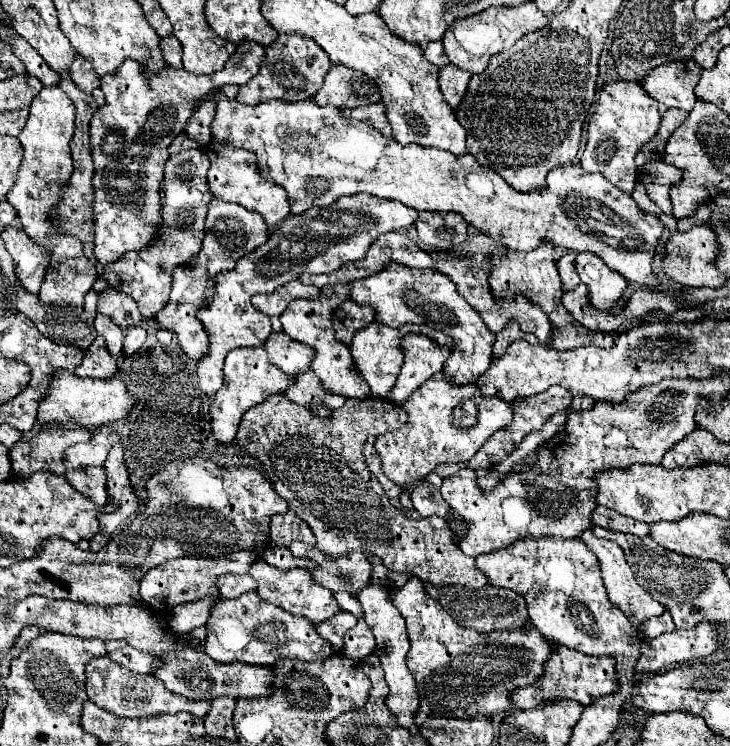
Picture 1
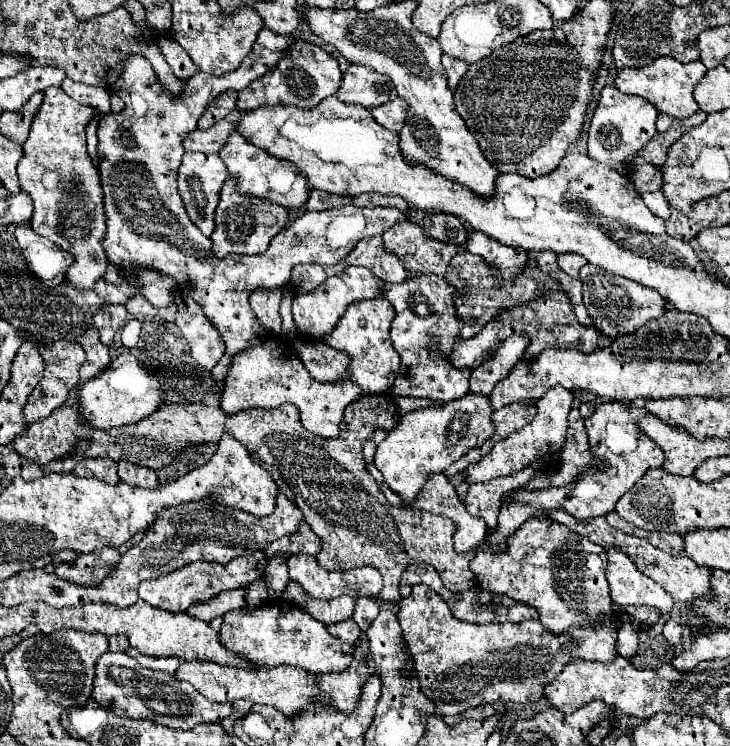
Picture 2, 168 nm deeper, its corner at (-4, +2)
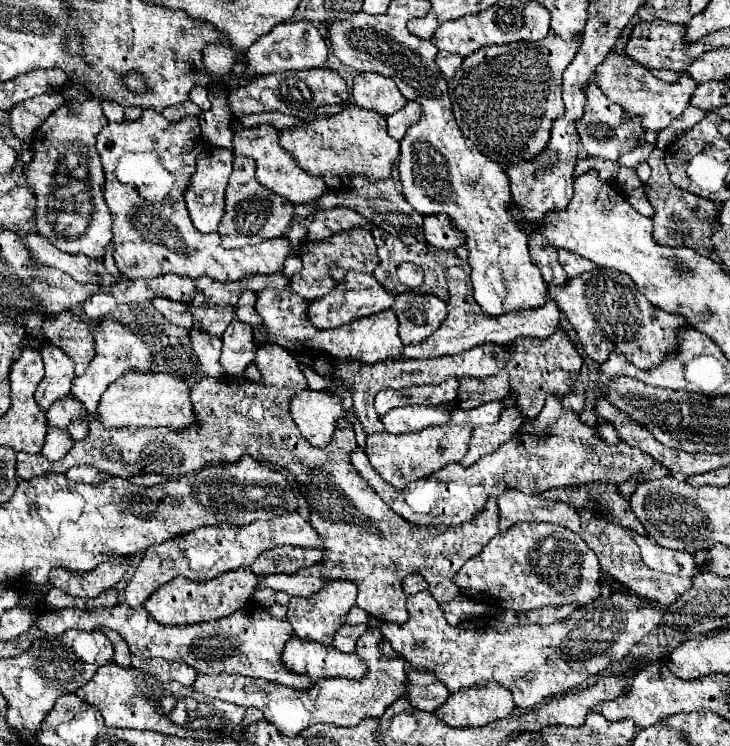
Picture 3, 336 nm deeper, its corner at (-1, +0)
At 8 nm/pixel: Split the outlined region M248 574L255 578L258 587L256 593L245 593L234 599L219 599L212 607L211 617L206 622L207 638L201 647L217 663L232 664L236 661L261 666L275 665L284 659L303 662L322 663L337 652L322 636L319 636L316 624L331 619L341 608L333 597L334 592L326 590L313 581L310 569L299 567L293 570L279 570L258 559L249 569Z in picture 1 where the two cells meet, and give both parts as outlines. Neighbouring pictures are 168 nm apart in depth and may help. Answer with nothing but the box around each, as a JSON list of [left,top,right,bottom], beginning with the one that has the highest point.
[[248,559,341,624],[201,593,337,667]]

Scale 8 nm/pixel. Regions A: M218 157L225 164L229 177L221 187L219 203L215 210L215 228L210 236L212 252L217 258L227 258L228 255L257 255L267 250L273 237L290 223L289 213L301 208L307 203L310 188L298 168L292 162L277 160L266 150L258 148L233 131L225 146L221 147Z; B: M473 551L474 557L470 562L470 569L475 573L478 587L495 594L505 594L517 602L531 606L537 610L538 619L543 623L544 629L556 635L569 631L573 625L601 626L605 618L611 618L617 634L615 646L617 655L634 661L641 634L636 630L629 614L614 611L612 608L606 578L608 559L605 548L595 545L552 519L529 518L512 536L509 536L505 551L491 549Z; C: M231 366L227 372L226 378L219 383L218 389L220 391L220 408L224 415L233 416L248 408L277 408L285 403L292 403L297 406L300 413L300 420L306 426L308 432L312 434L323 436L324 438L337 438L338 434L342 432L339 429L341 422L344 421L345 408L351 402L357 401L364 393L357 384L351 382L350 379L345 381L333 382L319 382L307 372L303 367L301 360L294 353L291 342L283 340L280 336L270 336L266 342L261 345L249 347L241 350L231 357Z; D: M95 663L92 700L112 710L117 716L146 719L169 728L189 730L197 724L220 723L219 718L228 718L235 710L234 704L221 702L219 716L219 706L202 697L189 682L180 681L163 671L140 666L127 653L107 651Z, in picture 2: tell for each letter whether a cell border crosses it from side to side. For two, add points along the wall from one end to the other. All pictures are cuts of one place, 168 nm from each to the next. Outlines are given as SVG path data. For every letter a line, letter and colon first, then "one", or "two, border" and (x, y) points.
A: two, border (230, 178), (233, 179), (233, 186), (239, 193), (280, 204), (289, 212)
B: one
C: one
D: one

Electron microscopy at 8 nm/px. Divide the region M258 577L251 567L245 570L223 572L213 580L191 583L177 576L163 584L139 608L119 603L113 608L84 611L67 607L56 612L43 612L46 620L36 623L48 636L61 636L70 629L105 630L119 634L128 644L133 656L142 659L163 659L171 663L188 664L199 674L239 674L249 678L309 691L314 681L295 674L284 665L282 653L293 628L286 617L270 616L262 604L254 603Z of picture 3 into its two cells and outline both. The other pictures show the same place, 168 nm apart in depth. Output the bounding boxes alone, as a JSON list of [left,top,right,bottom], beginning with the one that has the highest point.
[[143,567,258,627],[36,602,314,691]]

